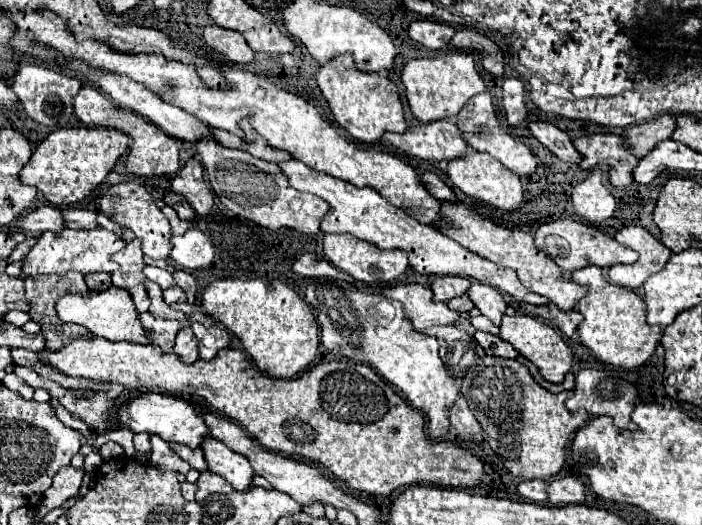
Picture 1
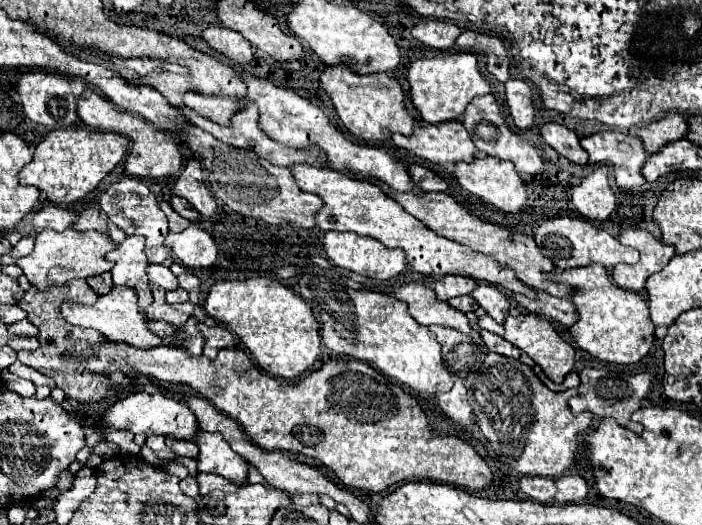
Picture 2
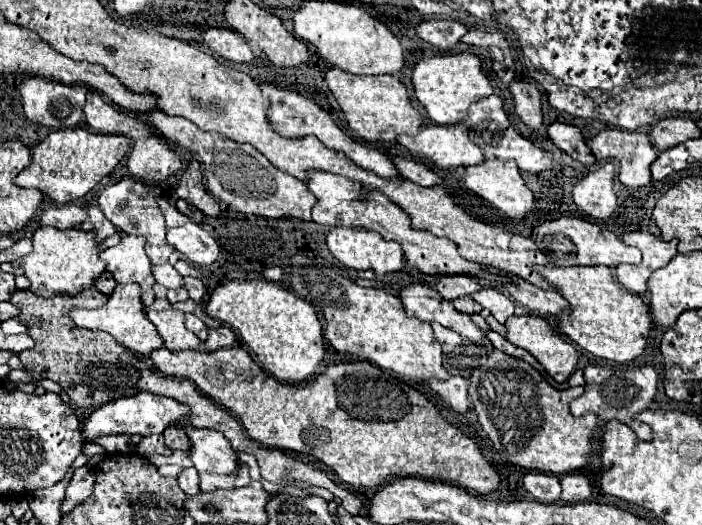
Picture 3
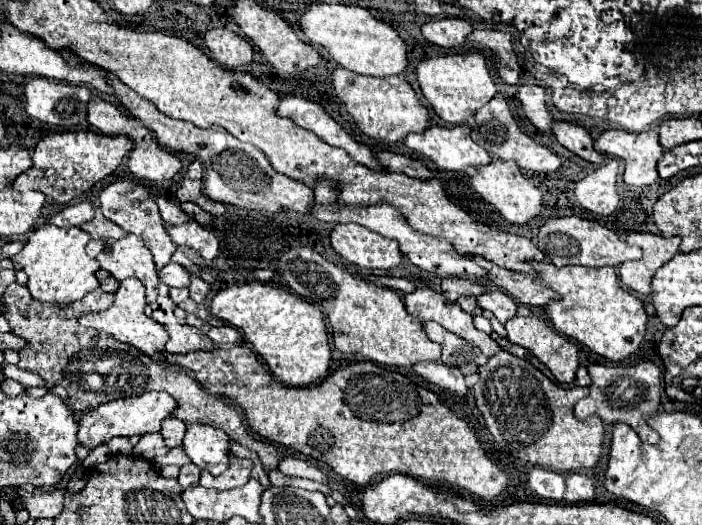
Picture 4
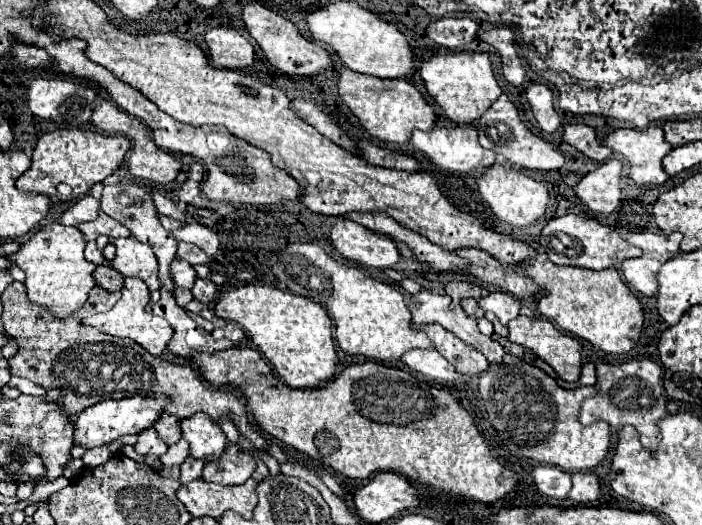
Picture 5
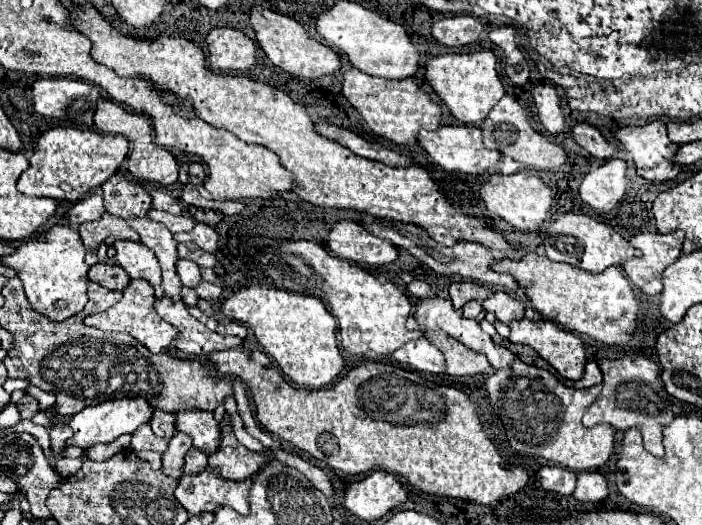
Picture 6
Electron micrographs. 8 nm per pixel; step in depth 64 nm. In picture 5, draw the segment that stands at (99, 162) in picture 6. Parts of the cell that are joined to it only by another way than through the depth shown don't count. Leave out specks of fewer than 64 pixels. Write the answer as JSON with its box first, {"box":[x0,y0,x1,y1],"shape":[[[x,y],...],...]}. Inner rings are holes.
{"box":[16,128,130,202],"shape":[[[79,128],[56,129],[44,134],[32,154],[32,166],[18,180],[16,188],[20,192],[46,194],[60,202],[68,202],[84,196],[96,182],[114,174],[122,164],[122,158],[130,150],[130,140],[124,136],[106,136],[92,130]],[[68,186],[68,192],[62,192]]]}

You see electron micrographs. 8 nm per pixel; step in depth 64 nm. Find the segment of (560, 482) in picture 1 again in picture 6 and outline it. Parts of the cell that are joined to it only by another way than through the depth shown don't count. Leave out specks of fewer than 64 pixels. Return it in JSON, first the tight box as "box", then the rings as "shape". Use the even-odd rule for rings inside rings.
{"box":[572,472,608,502],"shape":[[[580,472],[572,496],[580,502],[600,502],[608,496],[608,484],[598,472]]]}

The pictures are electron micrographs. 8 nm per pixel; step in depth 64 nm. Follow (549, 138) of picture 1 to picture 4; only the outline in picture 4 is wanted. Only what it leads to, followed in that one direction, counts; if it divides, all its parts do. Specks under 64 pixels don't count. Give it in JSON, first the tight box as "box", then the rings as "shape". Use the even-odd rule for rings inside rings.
{"box":[552,122,604,164],"shape":[[[554,122],[552,134],[556,136],[556,140],[564,148],[568,148],[578,158],[582,158],[586,162],[592,162],[592,164],[602,164],[604,162],[604,156],[600,158],[600,154],[592,148],[592,138],[590,138],[590,132],[586,128],[570,124],[570,122]]]}

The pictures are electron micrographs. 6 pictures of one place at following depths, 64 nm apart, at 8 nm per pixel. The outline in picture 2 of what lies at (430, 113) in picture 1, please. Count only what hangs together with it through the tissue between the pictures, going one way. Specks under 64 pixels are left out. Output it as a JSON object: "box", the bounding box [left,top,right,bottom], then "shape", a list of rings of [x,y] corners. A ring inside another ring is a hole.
{"box":[408,54,490,124],"shape":[[[444,54],[430,60],[416,60],[408,68],[410,98],[424,122],[440,124],[448,120],[462,120],[464,108],[474,96],[490,92],[488,82],[478,70],[478,60],[474,54]]]}

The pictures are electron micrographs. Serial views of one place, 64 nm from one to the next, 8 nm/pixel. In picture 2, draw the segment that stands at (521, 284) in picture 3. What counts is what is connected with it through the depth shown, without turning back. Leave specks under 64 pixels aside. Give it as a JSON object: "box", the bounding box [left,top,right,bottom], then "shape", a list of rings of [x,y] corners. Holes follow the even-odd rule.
{"box":[514,292,578,330],"shape":[[[538,292],[536,300],[524,298],[522,294],[518,294],[518,298],[514,298],[526,312],[538,314],[538,316],[546,316],[552,322],[558,322],[564,330],[568,330],[572,324],[576,324],[578,320],[578,312],[576,306],[566,300],[566,298],[554,298],[550,294]]]}

